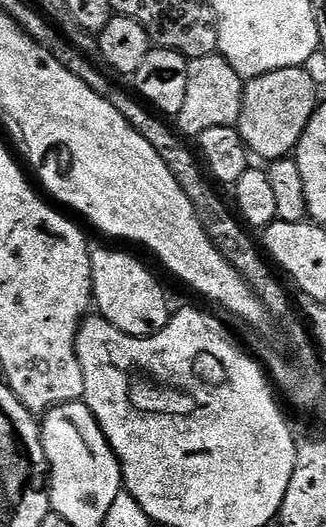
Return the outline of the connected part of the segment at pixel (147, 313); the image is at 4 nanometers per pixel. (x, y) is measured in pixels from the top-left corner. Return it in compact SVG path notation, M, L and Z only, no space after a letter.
M90 251L90 276L92 277L92 303L97 314L109 321L118 331L135 337L154 335L166 328L170 321L172 307L166 304L166 295L162 292L160 284L154 280L154 275L138 259L125 255L122 251Z

